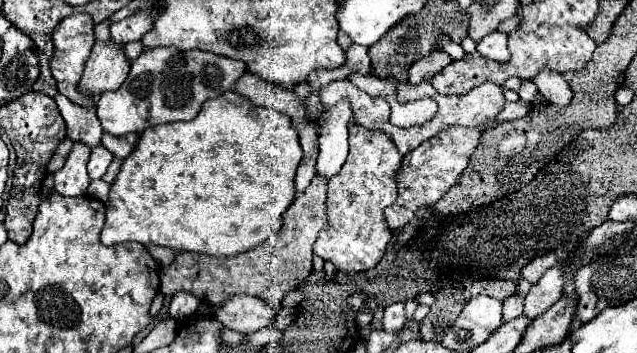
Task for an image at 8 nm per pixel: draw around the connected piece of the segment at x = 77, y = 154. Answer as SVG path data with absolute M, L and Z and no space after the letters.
M74 143L74 149L70 151L66 165L56 171L54 177L54 191L66 197L80 197L86 195L90 177L86 171L86 161L88 161L88 151L90 147L82 143Z

